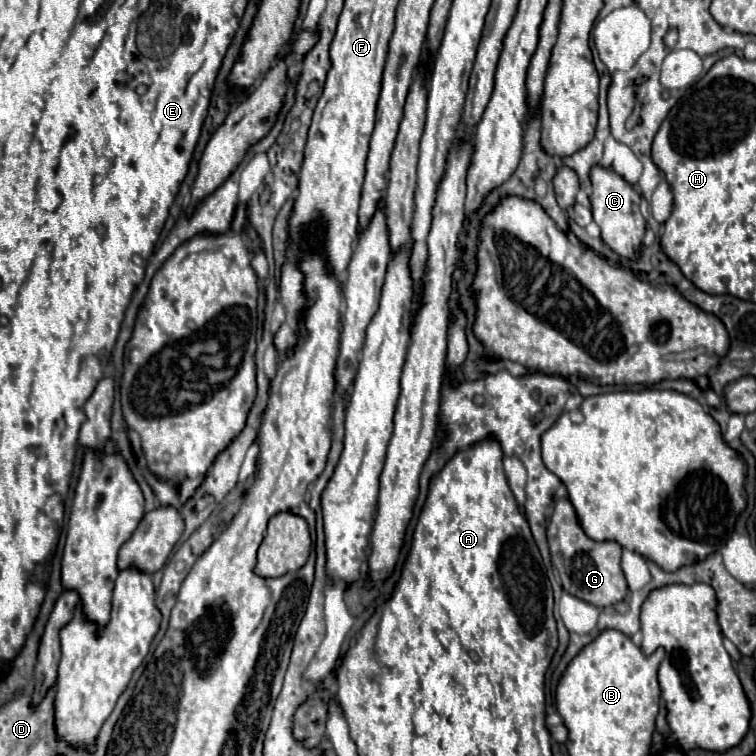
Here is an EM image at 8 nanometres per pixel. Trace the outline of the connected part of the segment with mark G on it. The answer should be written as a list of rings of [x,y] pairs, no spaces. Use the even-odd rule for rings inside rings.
[[[553,498],[553,514],[547,524],[547,540],[551,562],[561,578],[563,588],[569,594],[603,608],[613,606],[625,598],[627,582],[619,566],[621,546],[617,542],[595,542],[589,536],[585,536],[569,500]]]

